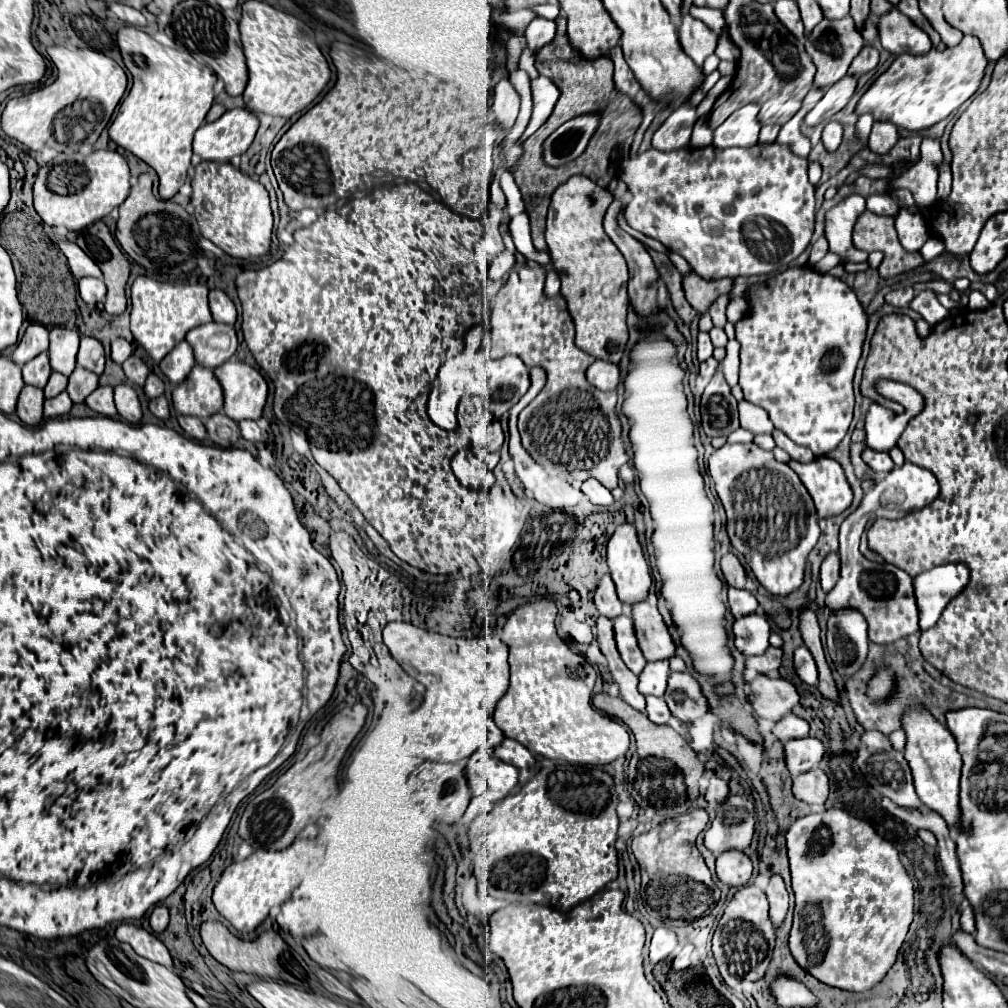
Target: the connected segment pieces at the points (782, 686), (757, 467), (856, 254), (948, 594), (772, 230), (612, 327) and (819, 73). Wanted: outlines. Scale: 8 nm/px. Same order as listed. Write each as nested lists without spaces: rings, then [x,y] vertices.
[[[758,674],[752,682],[750,682],[750,694],[748,694],[748,702],[754,708],[754,714],[758,718],[766,718],[772,722],[778,722],[784,714],[788,714],[796,704],[798,704],[800,696],[794,688],[794,684],[790,684],[784,678],[768,678]]]
[[[724,444],[718,448],[708,460],[708,474],[714,480],[716,492],[724,504],[728,516],[728,538],[732,548],[744,556],[748,566],[752,568],[756,580],[778,598],[790,596],[804,582],[804,570],[810,550],[816,546],[820,538],[818,514],[814,510],[814,502],[808,490],[802,486],[798,474],[788,464],[776,462],[772,452],[766,452],[752,444]]]
[[[850,194],[826,212],[826,240],[830,244],[830,252],[842,256],[848,262],[860,262],[868,258],[868,252],[862,252],[852,244],[852,228],[864,210],[864,196]]]
[[[944,564],[913,579],[922,630],[928,630],[938,622],[944,606],[964,590],[968,580],[970,570],[966,564]]]
[[[758,142],[750,150],[706,146],[660,152],[650,148],[636,158],[624,160],[618,176],[632,194],[626,206],[628,224],[684,256],[690,268],[706,280],[772,274],[790,266],[806,250],[814,234],[816,188],[808,182],[808,160],[778,142]]]
[[[572,176],[552,194],[546,220],[546,244],[554,268],[560,272],[560,292],[576,324],[576,346],[594,358],[620,364],[628,342],[628,266],[602,228],[604,214],[612,200],[614,196],[606,188],[596,186],[586,176]]]
[[[850,16],[842,18],[842,20],[822,20],[806,38],[806,52],[810,54],[814,66],[816,66],[816,76],[814,76],[814,84],[822,90],[830,88],[832,84],[836,84],[840,78],[846,76],[850,62],[854,60],[854,56],[862,50],[864,40],[862,34],[854,28],[854,22]]]

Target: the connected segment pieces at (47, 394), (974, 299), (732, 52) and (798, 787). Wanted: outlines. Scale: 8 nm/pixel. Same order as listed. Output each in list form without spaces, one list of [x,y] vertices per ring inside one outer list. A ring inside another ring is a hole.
[[[52,372],[48,384],[44,386],[44,398],[54,398],[56,394],[64,392],[66,390],[66,384],[68,384],[68,378],[66,376],[62,376],[58,372]]]
[[[972,290],[969,294],[969,310],[984,310],[990,306],[990,302],[978,290]]]
[[[722,32],[722,34],[718,36],[718,46],[716,46],[714,54],[716,54],[720,60],[730,60],[730,62],[736,62],[736,60],[738,60],[738,48],[736,48],[734,42],[730,40],[728,32]]]
[[[820,768],[794,776],[794,796],[806,804],[822,806],[828,798],[828,778]]]

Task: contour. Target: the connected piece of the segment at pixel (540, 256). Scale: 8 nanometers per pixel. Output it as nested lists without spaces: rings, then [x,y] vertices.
[[[522,212],[522,214],[512,218],[510,232],[512,232],[512,238],[514,238],[516,250],[520,254],[524,254],[528,260],[534,260],[540,265],[551,264],[551,258],[547,252],[540,252],[532,246],[530,222],[528,222],[528,214],[526,212]]]

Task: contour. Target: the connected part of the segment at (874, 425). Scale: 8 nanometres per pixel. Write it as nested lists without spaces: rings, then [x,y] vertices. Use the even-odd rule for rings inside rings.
[[[872,402],[864,416],[866,444],[876,450],[890,450],[904,432],[908,420],[910,418],[906,418],[904,414],[894,414],[878,402]]]

